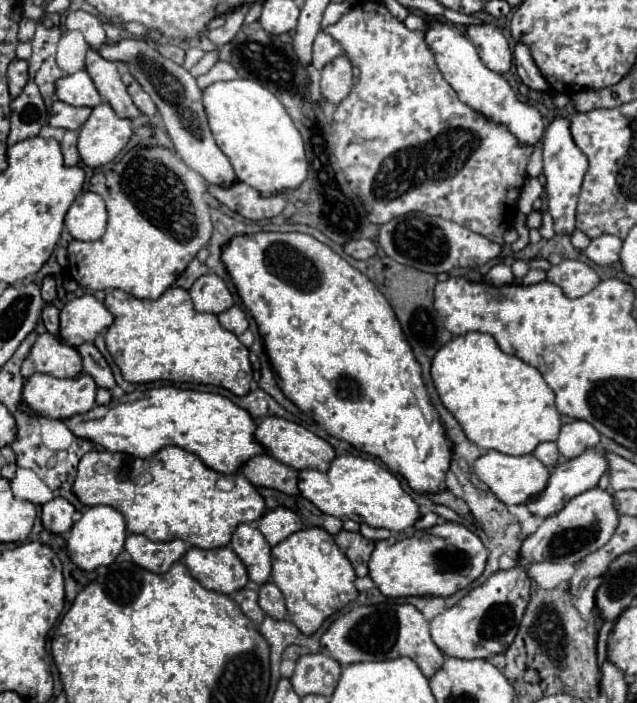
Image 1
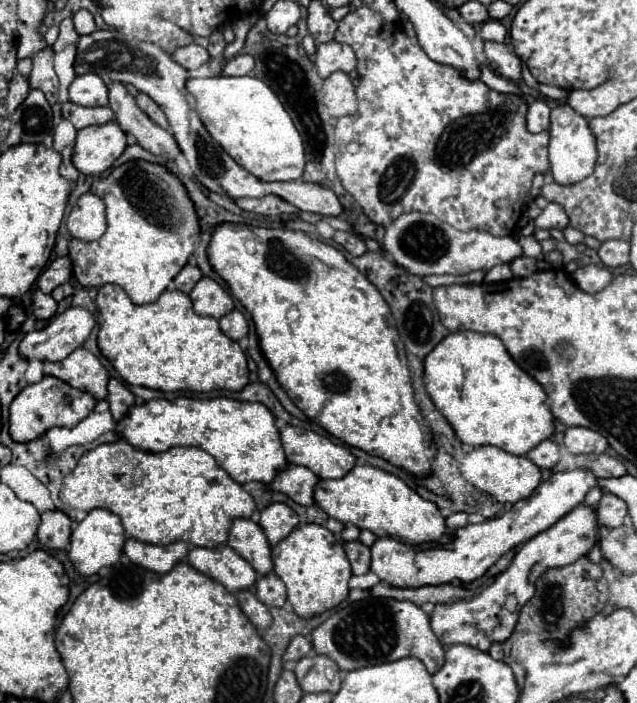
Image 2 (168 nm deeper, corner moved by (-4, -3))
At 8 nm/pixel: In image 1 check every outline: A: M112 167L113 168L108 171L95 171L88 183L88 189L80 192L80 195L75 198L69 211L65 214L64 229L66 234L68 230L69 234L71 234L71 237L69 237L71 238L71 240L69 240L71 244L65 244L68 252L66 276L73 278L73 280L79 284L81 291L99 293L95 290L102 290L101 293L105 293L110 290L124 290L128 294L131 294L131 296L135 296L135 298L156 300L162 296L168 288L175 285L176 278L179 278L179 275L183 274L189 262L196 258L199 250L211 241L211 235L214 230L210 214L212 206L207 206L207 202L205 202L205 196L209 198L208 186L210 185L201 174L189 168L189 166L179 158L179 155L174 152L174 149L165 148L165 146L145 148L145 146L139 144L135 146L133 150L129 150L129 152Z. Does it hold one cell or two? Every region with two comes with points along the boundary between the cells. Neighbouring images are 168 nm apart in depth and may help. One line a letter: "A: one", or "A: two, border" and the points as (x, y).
A: two, border (88, 190), (94, 191), (104, 202), (107, 210), (105, 231), (93, 241), (71, 240)

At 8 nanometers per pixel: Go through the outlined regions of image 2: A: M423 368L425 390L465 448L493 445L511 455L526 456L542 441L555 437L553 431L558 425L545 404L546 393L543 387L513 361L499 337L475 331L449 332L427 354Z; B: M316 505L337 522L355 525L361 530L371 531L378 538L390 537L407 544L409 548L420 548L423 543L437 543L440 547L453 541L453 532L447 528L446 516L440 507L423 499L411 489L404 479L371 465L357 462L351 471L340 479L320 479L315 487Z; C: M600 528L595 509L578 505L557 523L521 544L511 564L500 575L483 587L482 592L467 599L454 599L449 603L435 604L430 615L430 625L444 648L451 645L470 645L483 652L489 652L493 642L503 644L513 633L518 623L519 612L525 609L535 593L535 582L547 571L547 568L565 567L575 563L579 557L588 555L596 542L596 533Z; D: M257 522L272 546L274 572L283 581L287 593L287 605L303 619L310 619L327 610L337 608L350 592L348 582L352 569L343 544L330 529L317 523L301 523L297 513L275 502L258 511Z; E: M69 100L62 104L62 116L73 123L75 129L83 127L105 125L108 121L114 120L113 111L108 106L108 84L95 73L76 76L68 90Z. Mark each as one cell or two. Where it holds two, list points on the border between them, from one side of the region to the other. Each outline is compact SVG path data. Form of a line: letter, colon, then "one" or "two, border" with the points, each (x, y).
A: one
B: one
C: one
D: two, border (300, 523), (286, 535), (272, 546)
E: two, border (69, 100), (83, 106), (107, 106)

